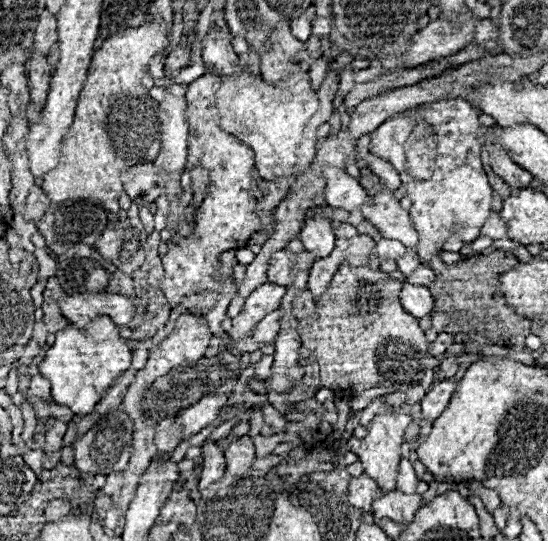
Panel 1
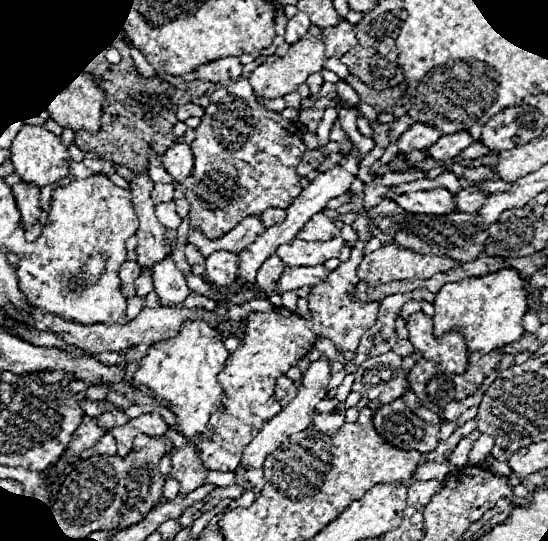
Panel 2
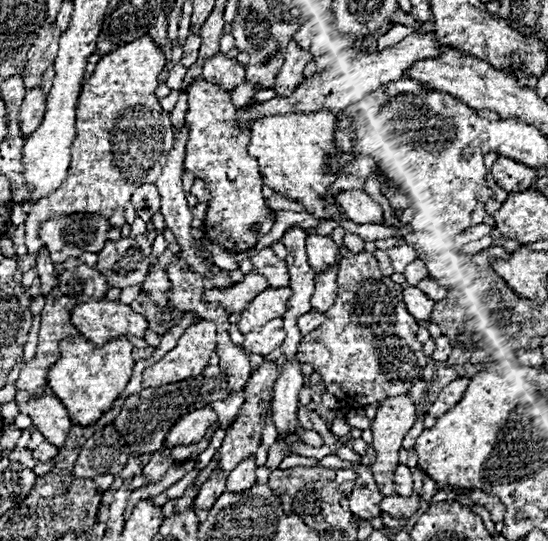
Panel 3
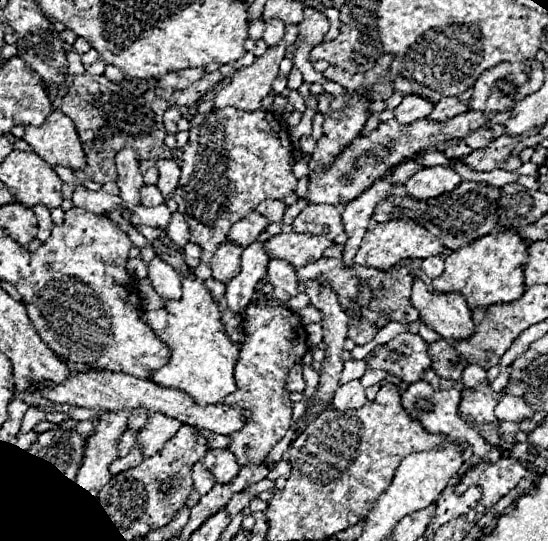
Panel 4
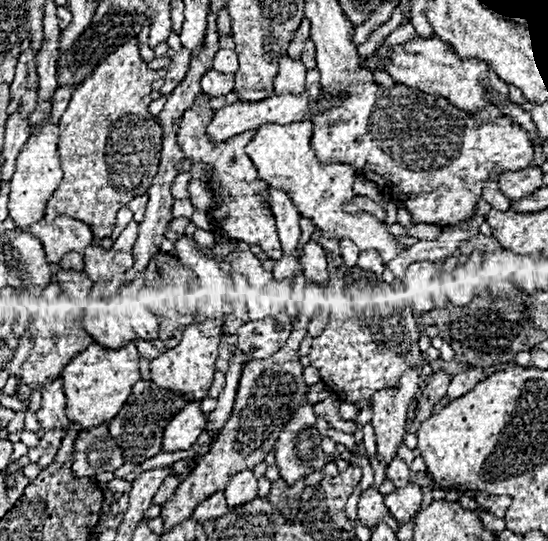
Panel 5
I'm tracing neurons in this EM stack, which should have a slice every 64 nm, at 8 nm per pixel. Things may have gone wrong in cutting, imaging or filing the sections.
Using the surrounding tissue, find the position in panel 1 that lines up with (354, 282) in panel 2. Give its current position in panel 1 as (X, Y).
(204, 310)

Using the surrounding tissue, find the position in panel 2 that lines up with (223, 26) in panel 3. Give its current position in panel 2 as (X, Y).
(164, 500)

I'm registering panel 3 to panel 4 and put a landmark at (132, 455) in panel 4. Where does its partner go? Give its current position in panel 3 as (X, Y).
(305, 43)

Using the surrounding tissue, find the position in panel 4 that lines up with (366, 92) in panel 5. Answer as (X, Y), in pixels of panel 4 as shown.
(99, 376)

